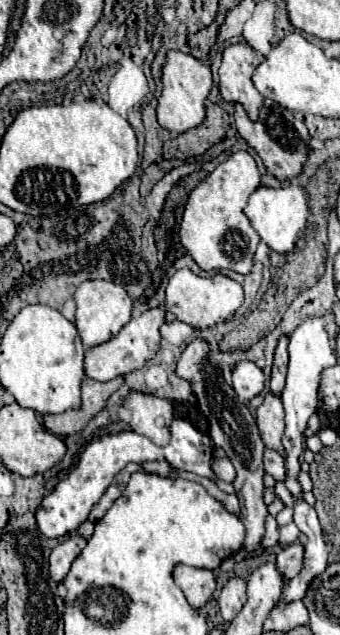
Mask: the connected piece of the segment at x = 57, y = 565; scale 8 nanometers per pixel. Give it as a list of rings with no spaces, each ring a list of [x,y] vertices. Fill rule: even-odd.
[[[71,533],[63,543],[59,543],[51,555],[49,555],[49,573],[51,573],[51,579],[55,583],[63,581],[63,577],[67,575],[69,567],[71,567],[71,561],[83,551],[85,547],[85,541],[79,533]]]

